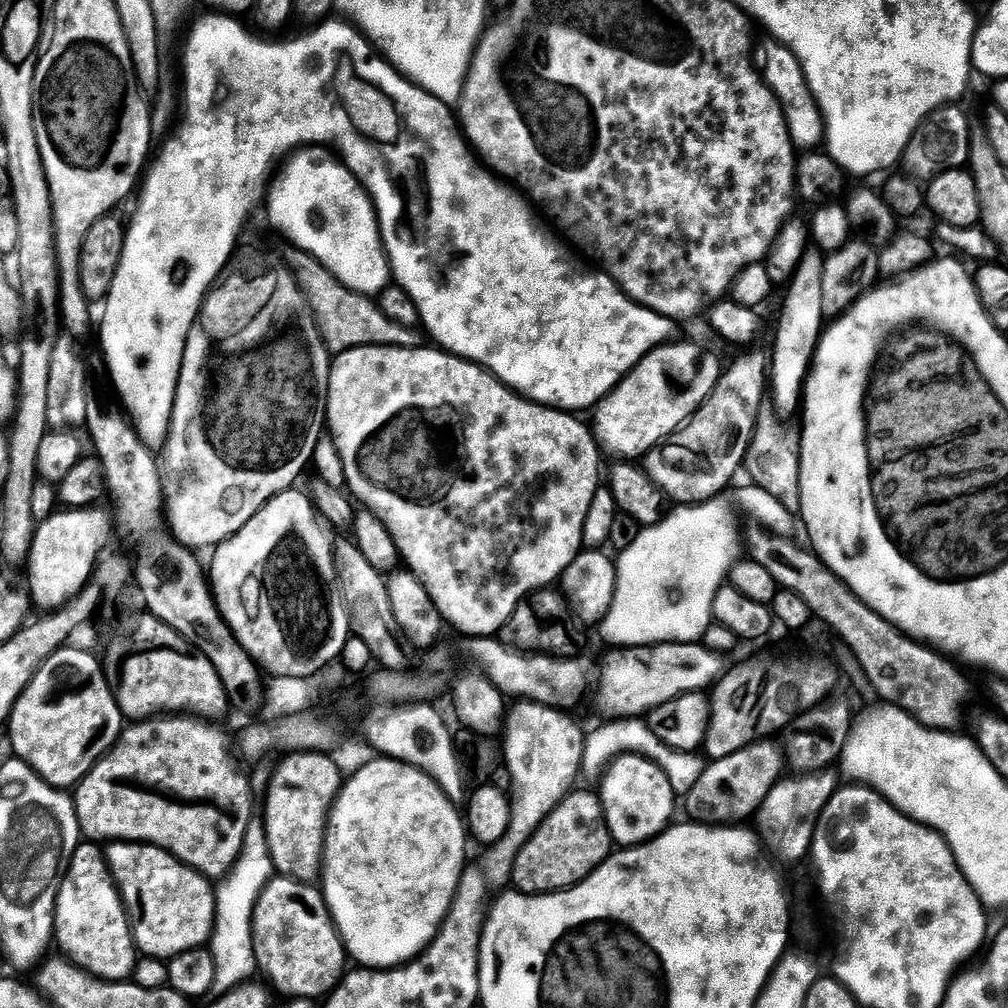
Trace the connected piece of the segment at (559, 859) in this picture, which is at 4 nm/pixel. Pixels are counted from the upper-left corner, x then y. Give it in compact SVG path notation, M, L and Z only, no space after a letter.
M573 790L546 820L540 823L540 829L531 836L518 854L516 865L510 877L515 891L524 892L527 896L543 896L550 892L562 892L583 882L591 872L603 866L604 861L614 852L614 841L608 822L604 817L604 802L599 795L592 792Z

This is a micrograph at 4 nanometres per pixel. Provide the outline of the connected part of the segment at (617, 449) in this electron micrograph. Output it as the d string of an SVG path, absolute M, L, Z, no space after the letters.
M669 342L649 352L619 384L609 392L594 409L596 424L594 435L605 453L613 452L616 458L643 458L651 448L657 447L669 436L679 432L691 420L692 415L706 402L722 375L722 364L712 352L703 352L696 344Z

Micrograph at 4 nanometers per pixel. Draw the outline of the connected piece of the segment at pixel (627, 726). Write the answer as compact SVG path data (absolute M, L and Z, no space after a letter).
M625 718L605 723L603 726L605 728L598 729L593 736L591 733L584 745L584 758L589 765L592 763L594 767L604 770L625 754L644 756L664 771L666 778L670 778L670 786L680 798L687 797L688 792L694 790L698 778L702 778L706 767L705 757L700 757L696 752L679 752L666 746L666 742L662 742L662 738L658 738L658 734L654 734L652 727L643 719Z

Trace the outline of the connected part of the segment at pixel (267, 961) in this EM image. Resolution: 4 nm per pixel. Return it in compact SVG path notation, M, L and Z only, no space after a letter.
M287 878L271 879L258 898L256 909L252 912L252 945L259 971L268 975L267 983L273 989L276 987L284 998L294 1000L319 1001L331 996L346 975L344 963L350 960L340 931L332 923L332 911L324 900L323 891L311 883Z

